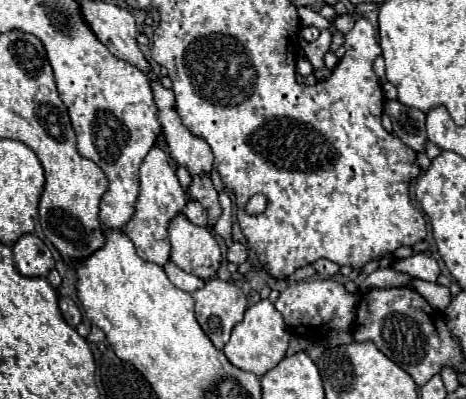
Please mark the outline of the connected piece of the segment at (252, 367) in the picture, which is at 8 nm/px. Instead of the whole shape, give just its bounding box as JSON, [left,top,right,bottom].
[223,300,291,378]

